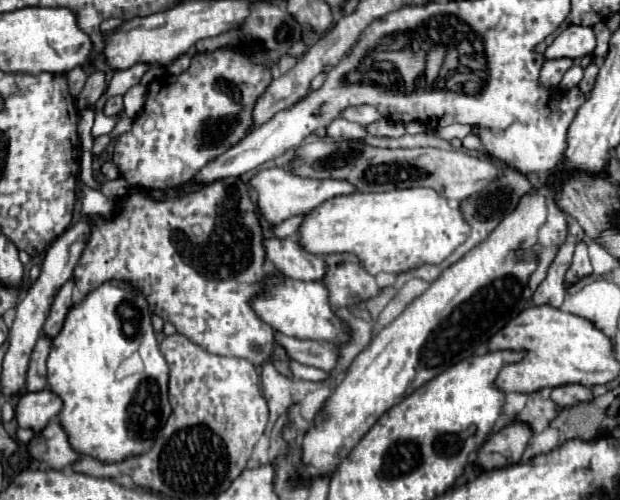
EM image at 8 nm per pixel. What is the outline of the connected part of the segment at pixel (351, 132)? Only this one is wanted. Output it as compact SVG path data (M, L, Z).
M343 117L331 121L331 125L327 125L327 135L335 141L341 139L363 139L365 137L365 129L359 123L351 123Z

